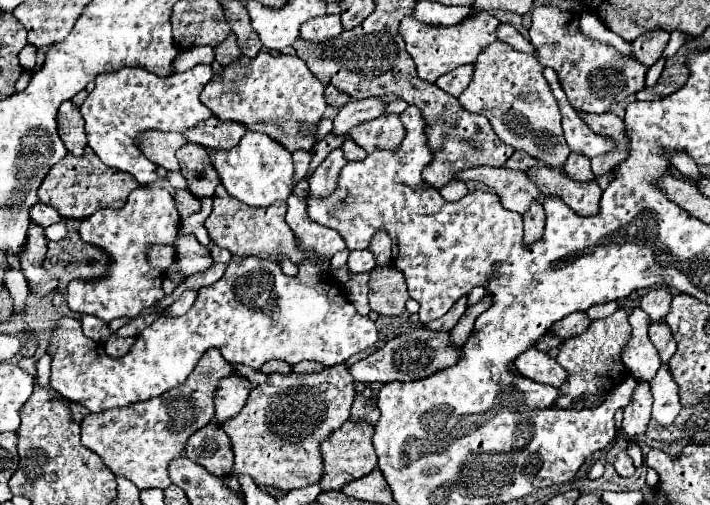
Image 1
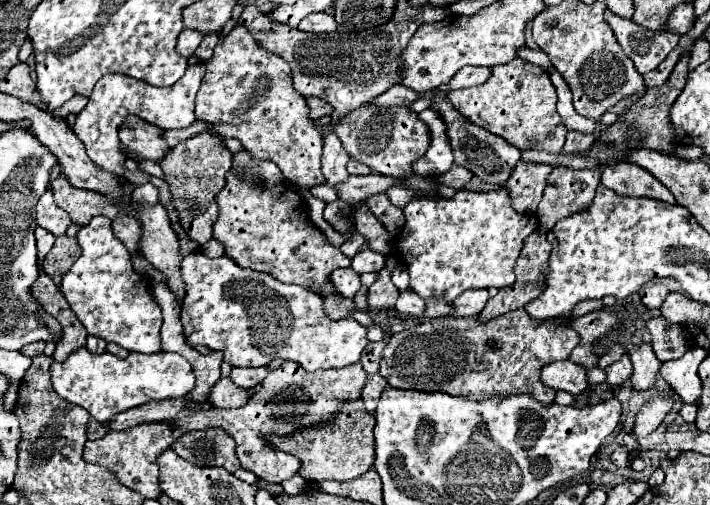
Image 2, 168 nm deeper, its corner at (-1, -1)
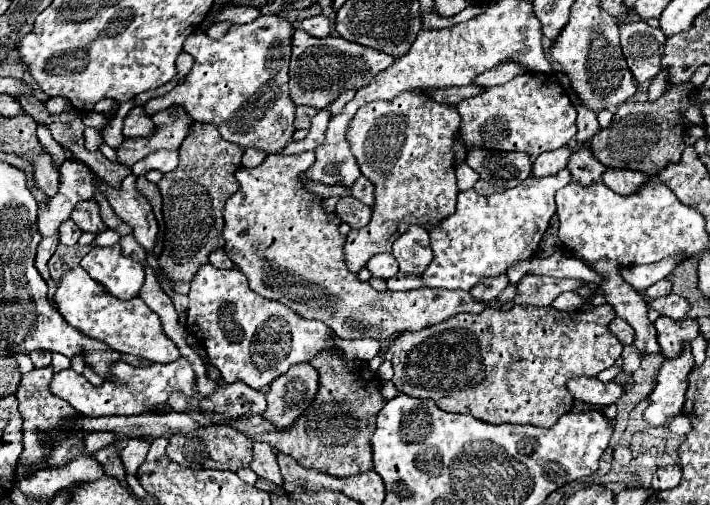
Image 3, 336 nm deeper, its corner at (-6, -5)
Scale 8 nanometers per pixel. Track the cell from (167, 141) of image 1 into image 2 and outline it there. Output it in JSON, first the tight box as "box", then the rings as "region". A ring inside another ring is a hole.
{"box":[120,116,170,162],"region":[[[138,116],[126,118],[120,128],[120,142],[132,158],[150,162],[162,162],[170,150],[164,138],[164,130],[144,122]]]}

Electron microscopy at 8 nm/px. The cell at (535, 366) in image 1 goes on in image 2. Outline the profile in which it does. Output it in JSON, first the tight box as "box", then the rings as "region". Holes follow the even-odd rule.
{"box":[542,360,588,394],"region":[[[560,360],[544,366],[542,382],[554,390],[566,390],[570,394],[580,394],[582,390],[588,388],[586,368],[570,360]]]}

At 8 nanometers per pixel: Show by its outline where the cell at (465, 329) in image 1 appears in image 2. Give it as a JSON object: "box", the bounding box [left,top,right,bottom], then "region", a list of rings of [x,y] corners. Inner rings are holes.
{"box":[478,230,552,322],"region":[[[534,230],[526,240],[524,240],[524,248],[520,252],[520,258],[516,260],[516,266],[514,266],[514,274],[516,274],[516,282],[510,286],[510,288],[502,288],[494,298],[490,298],[482,310],[482,314],[478,316],[480,322],[488,322],[492,318],[498,318],[506,312],[512,312],[512,310],[518,310],[522,306],[526,306],[530,300],[538,298],[540,292],[544,290],[544,266],[548,264],[548,256],[550,256],[550,250],[552,246],[548,244],[546,240],[546,232],[544,230]]]}

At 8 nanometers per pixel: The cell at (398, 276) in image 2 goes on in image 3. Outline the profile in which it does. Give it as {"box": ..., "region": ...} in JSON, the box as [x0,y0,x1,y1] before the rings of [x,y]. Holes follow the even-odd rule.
{"box":[367,254,399,280],"region":[[[377,254],[377,256],[373,256],[367,262],[367,268],[371,270],[373,276],[385,278],[385,280],[399,272],[399,266],[397,266],[397,260],[395,260],[393,254]]]}

